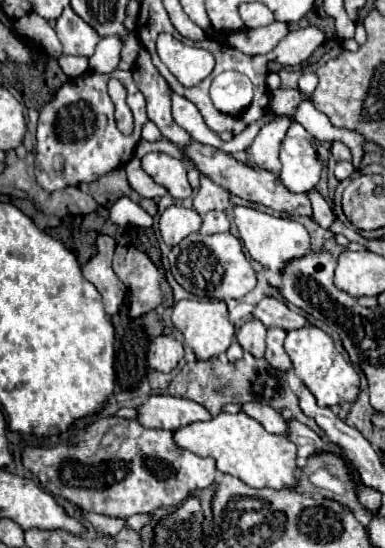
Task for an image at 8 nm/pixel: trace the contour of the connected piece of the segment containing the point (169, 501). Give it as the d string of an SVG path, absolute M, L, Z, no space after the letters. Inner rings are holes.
M104 417L88 423L72 433L70 441L62 441L54 447L30 447L22 449L20 461L24 469L34 473L42 487L52 495L60 495L84 511L96 511L108 517L130 517L136 513L150 513L156 507L176 507L190 493L208 487L216 481L216 463L210 457L198 457L186 449L180 449L172 441L172 431L146 429L136 419Z

